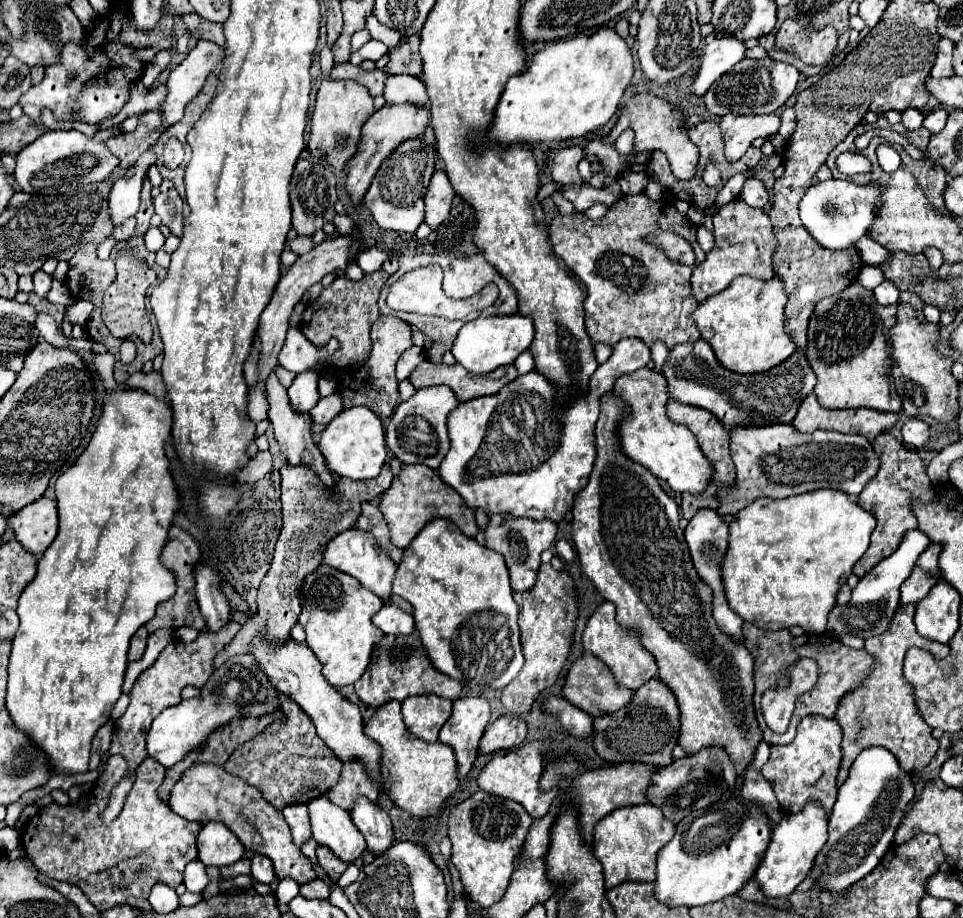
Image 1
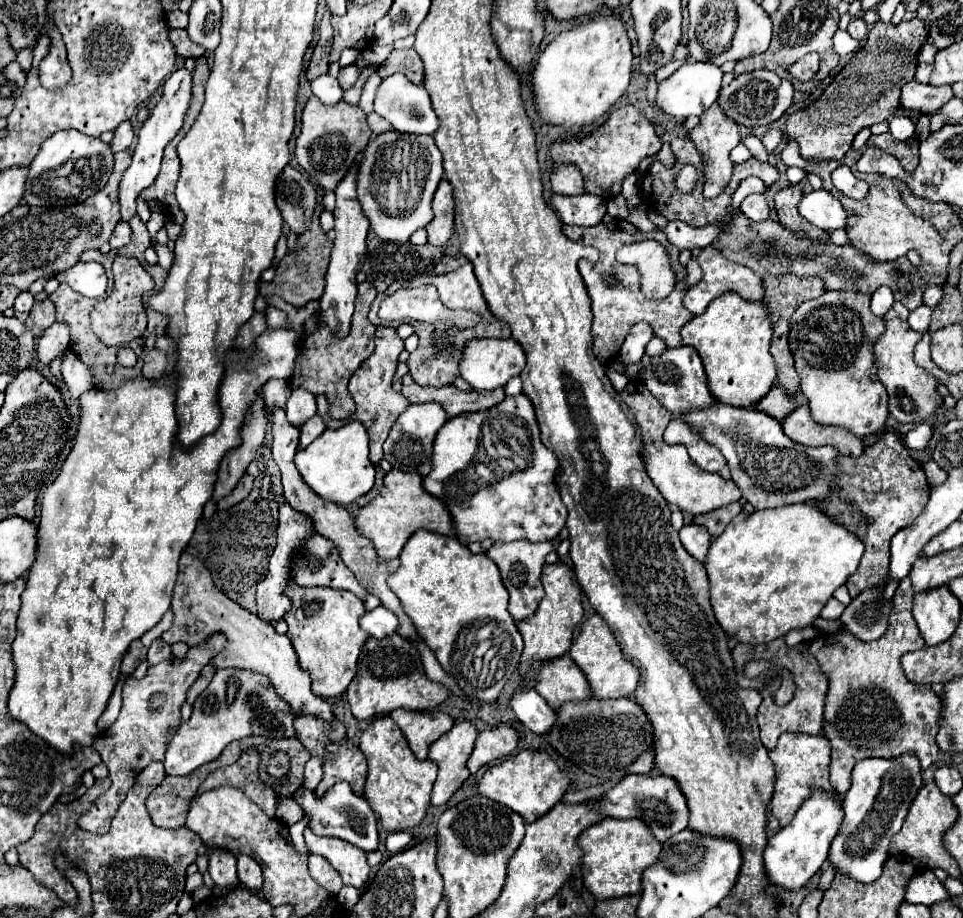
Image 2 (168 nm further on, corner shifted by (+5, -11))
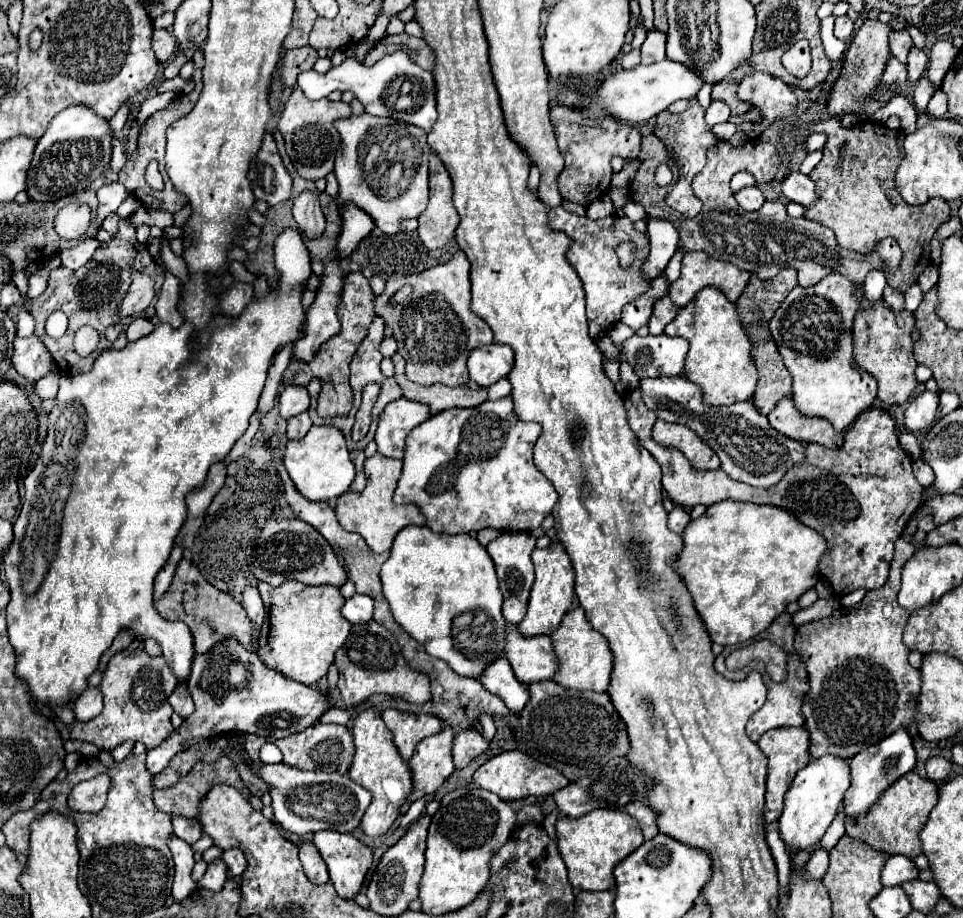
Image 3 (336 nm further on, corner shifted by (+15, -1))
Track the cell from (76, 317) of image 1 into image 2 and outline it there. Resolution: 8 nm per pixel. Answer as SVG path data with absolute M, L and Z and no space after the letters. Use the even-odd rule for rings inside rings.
M55 322L39 338L39 342L37 342L37 358L39 358L41 364L49 366L65 350L69 350L69 328L65 324Z

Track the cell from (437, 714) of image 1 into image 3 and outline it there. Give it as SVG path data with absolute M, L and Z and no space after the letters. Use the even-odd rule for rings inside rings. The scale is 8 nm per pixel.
M395 708L383 710L383 720L387 728L393 732L395 746L399 748L399 754L409 760L415 752L415 746L425 738L433 736L443 728L443 720L435 714L409 714Z

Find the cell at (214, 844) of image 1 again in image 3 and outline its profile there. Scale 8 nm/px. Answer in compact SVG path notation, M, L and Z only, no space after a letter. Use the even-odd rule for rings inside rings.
M217 858L217 860L209 862L207 872L199 880L199 886L207 888L207 890L213 890L213 892L219 892L223 888L225 880L227 880L227 866L225 866L225 862L221 858Z

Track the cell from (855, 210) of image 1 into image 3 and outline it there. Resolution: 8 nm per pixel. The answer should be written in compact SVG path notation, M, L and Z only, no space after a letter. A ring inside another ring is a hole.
M793 172L789 174L783 182L781 182L781 190L783 194L791 200L791 202L797 202L805 208L813 206L815 200L817 200L817 192L815 192L815 182L801 174L801 172Z

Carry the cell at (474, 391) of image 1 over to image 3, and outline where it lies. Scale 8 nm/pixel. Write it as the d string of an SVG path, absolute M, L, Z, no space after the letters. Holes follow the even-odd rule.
M393 354L393 364L395 364L395 380L403 388L403 396L409 400L423 402L431 408L431 414L443 412L447 408L475 408L487 400L487 390L471 390L469 386L443 386L443 384L433 384L433 386L421 386L415 382L409 382L405 376L405 360L401 354Z

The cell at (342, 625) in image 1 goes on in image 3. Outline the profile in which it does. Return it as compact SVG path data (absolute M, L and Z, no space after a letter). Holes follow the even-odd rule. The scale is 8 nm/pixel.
M259 582L259 594L265 604L267 616L261 628L259 656L281 674L313 686L327 676L333 664L335 652L343 646L349 636L349 622L341 616L345 598L337 586L305 586L301 582L283 582L273 588L267 582Z

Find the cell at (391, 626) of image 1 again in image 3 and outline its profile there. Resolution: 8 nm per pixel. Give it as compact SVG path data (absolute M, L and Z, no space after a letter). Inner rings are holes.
M355 594L353 598L349 598L345 602L345 606L341 608L341 614L351 622L351 624L367 624L369 620L373 620L373 600L365 594Z

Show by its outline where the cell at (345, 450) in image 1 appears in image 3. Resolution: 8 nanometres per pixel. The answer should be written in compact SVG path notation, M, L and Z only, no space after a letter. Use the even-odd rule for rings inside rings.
M311 426L305 438L289 440L283 456L285 468L297 490L309 500L335 500L345 494L355 480L355 466L349 458L345 436L337 426Z

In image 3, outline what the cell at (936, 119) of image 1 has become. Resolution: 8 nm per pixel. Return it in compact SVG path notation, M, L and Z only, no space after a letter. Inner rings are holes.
M937 90L931 100L929 100L929 106L927 106L927 114L929 116L945 116L947 112L947 100L945 100L945 94L941 90Z

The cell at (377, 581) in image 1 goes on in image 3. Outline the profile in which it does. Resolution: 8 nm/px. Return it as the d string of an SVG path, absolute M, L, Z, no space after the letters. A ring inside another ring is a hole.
M275 518L265 524L265 530L261 532L259 538L253 572L257 580L269 582L273 586L283 584L285 580L297 580L303 582L305 586L321 586L321 584L343 586L347 582L347 572L339 564L339 558L335 556L329 542L313 526L297 518L291 520Z

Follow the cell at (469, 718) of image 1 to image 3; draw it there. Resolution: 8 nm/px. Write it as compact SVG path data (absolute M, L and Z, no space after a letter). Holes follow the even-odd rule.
M445 724L439 734L421 740L421 744L415 748L415 754L409 760L413 772L413 792L409 800L405 800L405 804L401 806L403 814L415 800L435 794L443 786L443 782L455 772L455 764L451 758L453 738L453 728Z

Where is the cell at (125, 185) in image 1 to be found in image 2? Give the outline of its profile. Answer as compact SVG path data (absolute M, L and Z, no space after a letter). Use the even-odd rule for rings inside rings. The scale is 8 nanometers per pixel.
M179 68L177 72L173 72L169 76L169 80L163 86L163 96L159 100L159 104L151 110L149 120L143 124L143 128L139 130L139 146L135 144L133 148L133 162L131 166L125 170L125 176L121 180L121 188L119 188L119 204L121 204L121 218L123 220L131 220L137 214L137 196L141 190L145 190L147 186L151 186L159 174L159 166L161 166L161 156L163 156L163 148L177 136L177 132L183 126L183 116L189 108L191 102L191 74L185 68Z

